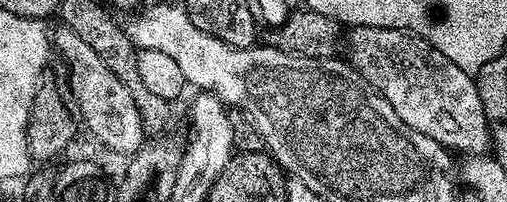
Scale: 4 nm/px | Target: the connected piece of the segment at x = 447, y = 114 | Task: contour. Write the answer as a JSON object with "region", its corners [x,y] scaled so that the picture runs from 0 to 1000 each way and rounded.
{"region":[[[700,124],[692,149],[698,153],[679,188],[679,228],[682,218],[690,243],[690,322],[704,347],[732,446],[740,446],[757,495],[765,495],[765,515],[773,515],[773,554],[781,554],[781,574],[797,594],[805,634],[821,634],[821,653],[836,653],[836,673],[860,693],[892,752],[907,743],[907,762],[915,772],[957,767],[968,738],[966,619],[959,609],[955,515],[947,515],[937,371],[915,356],[915,337],[899,337],[899,317],[892,317],[884,277],[876,277],[850,208],[826,188],[822,168],[773,139],[708,124]]]}

